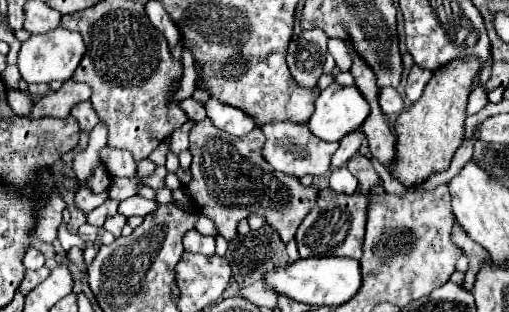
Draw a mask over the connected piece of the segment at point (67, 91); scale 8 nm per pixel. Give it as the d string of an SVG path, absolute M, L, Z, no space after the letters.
M69 79L69 81L65 81L65 85L59 91L39 97L29 111L29 117L31 119L39 119L39 117L63 119L69 115L73 105L87 101L89 97L91 97L91 89L87 85L75 83L73 79Z

